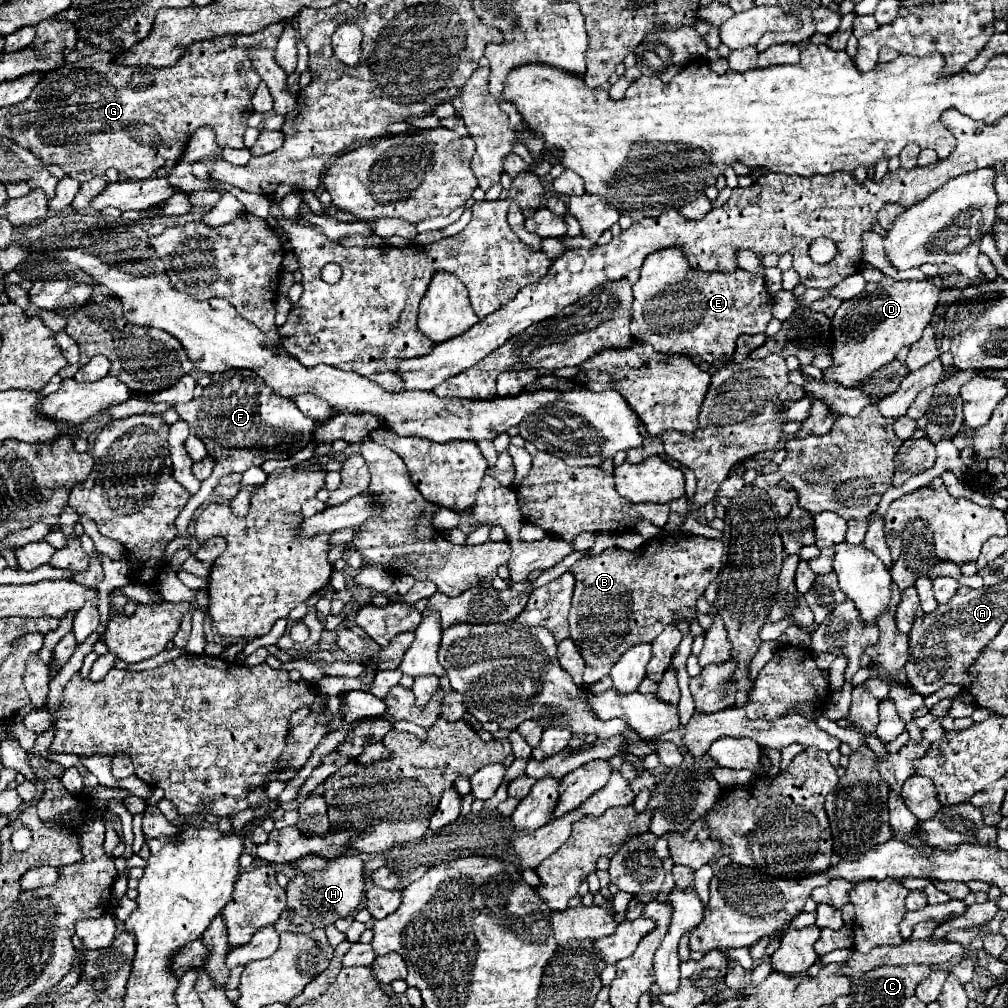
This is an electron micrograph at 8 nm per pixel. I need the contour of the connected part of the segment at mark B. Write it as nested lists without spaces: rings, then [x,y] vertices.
[[[668,532],[652,540],[646,540],[634,552],[622,548],[608,548],[598,556],[586,556],[578,560],[574,566],[570,566],[568,572],[574,574],[576,586],[568,624],[570,624],[570,638],[574,640],[576,648],[580,648],[580,654],[584,656],[586,662],[584,684],[592,684],[608,676],[614,662],[618,662],[628,648],[644,642],[650,644],[668,624],[676,624],[676,628],[682,634],[690,632],[690,624],[696,620],[696,602],[704,594],[708,584],[718,576],[722,556],[724,556],[722,540],[688,536],[688,534],[672,536],[672,532]]]

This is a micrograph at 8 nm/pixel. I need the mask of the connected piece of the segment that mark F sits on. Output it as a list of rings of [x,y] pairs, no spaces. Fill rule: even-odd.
[[[226,370],[224,374],[212,376],[210,386],[206,392],[202,392],[200,398],[190,400],[188,404],[154,404],[150,400],[136,400],[130,398],[124,404],[114,404],[112,408],[104,408],[104,414],[110,418],[124,418],[132,414],[162,414],[168,408],[176,408],[182,420],[190,422],[192,434],[196,434],[204,444],[208,454],[212,454],[216,462],[216,472],[230,474],[230,472],[242,472],[252,464],[262,464],[266,458],[258,454],[256,450],[244,450],[244,448],[258,448],[268,446],[274,450],[274,446],[294,444],[298,442],[300,448],[312,442],[312,430],[316,422],[306,418],[298,406],[290,398],[280,398],[272,392],[272,388],[250,370]],[[234,450],[238,450],[238,458],[228,456]]]

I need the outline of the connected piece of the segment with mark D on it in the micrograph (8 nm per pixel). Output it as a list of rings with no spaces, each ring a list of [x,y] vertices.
[[[884,278],[880,284],[866,284],[864,292],[842,302],[832,318],[832,366],[822,370],[822,380],[832,380],[844,388],[860,388],[892,362],[904,346],[912,346],[922,338],[922,330],[930,324],[938,302],[940,288],[926,280],[896,282]]]

